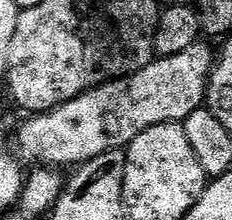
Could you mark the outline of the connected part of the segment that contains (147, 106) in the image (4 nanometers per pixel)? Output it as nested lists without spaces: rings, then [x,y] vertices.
[[[198,41],[196,44],[192,44],[192,48],[187,48],[184,52],[178,53],[176,56],[168,56],[167,58],[155,57],[154,61],[149,62],[143,70],[130,75],[128,78],[117,78],[115,82],[107,82],[105,86],[98,86],[94,90],[89,90],[86,94],[81,94],[76,100],[68,100],[68,104],[64,104],[60,108],[50,110],[46,114],[36,114],[27,117],[26,123],[18,130],[18,142],[16,138],[16,154],[23,163],[34,162],[30,164],[37,164],[39,167],[54,167],[63,168],[62,166],[70,166],[69,168],[77,168],[82,165],[83,162],[92,160],[96,156],[100,156],[100,152],[108,152],[109,150],[121,150],[129,146],[132,140],[136,140],[136,136],[140,136],[140,132],[144,132],[148,128],[152,128],[156,124],[164,124],[165,122],[180,122],[186,121],[188,116],[192,116],[192,112],[203,109],[206,100],[206,85],[210,83],[210,72],[214,68],[216,61],[215,51],[209,50],[205,46],[205,41]]]

